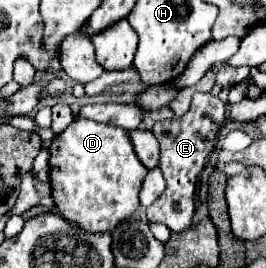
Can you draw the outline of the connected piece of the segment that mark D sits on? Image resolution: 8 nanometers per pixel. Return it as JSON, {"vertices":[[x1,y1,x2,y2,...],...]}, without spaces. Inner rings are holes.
{"vertices":[[74,119,50,145,50,187,58,213,82,231,116,229,140,207,140,189,148,169,136,157,128,131,90,119]]}

